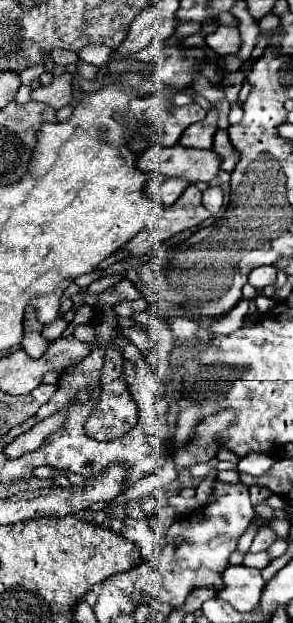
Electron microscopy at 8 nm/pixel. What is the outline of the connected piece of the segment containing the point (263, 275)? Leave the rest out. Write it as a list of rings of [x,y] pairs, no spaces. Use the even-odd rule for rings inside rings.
[[[261,265],[249,273],[249,285],[253,285],[255,289],[275,285],[275,279],[277,279],[277,267],[275,265]]]

